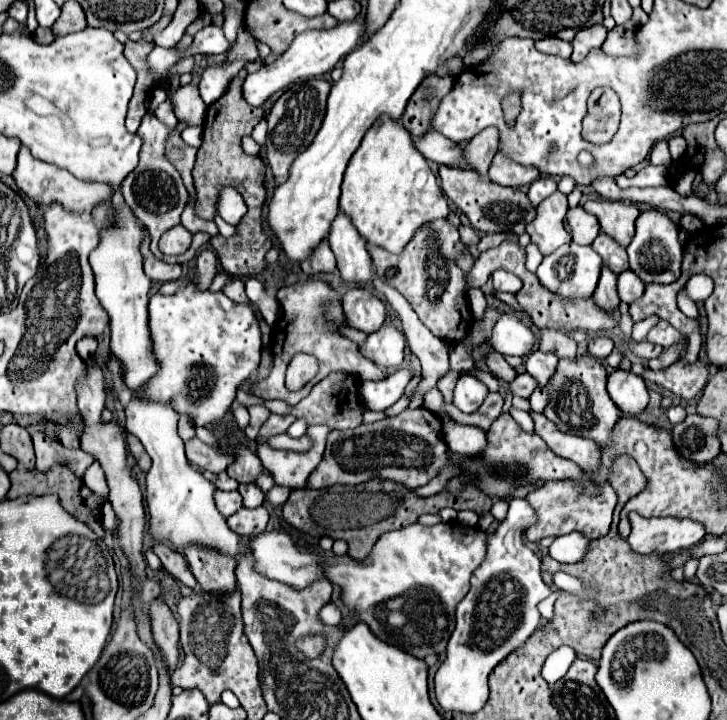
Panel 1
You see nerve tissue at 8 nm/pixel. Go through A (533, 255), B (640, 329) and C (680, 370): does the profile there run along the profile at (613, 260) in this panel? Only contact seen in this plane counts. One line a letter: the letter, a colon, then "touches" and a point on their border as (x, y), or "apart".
A: apart
B: apart
C: apart

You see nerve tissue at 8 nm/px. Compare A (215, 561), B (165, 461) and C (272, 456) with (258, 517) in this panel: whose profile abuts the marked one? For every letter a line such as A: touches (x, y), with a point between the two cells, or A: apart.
A: apart
B: touches (233, 530)
C: apart

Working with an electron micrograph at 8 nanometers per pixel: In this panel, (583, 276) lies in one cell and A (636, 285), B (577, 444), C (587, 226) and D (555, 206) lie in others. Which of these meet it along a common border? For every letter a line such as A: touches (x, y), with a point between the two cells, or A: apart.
A: apart
B: apart
C: touches (580, 243)
D: touches (556, 249)

